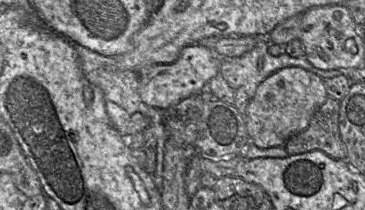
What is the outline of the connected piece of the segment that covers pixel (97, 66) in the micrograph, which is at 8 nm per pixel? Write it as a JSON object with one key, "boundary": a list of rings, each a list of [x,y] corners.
{"boundary":[[[75,44],[75,49],[78,55],[80,66],[85,78],[93,85],[99,87],[105,100],[112,101],[125,109],[130,115],[139,112],[146,116],[150,121],[150,127],[154,130],[157,139],[157,152],[156,152],[156,169],[152,175],[154,184],[157,190],[161,193],[163,188],[163,169],[164,169],[164,152],[165,143],[167,140],[167,131],[165,126],[165,111],[146,105],[142,100],[138,92],[139,76],[138,71],[126,70],[118,68],[116,60],[113,57],[100,55],[94,51],[91,51],[82,45]]]}

